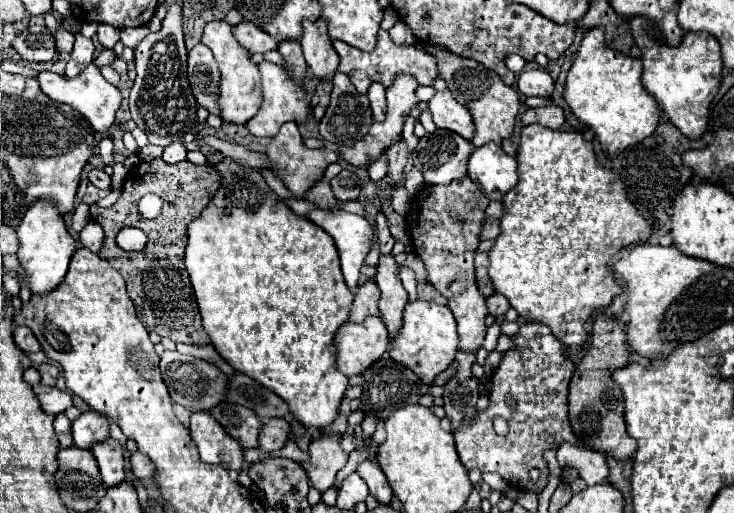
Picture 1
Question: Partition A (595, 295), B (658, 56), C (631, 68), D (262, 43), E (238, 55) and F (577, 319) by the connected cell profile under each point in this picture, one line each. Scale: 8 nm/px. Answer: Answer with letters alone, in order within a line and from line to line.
A F
B
C
D
E

